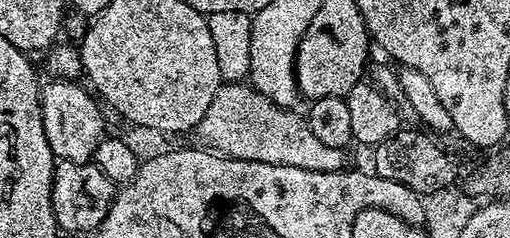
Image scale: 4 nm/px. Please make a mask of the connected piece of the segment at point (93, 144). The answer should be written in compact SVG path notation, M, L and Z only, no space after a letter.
M53 79L49 81L49 84L46 82L42 86L43 133L47 133L47 145L51 145L54 160L66 159L76 163L90 162L95 149L102 139L106 138L105 119L101 116L102 104L84 86L81 88L81 85L77 81Z

